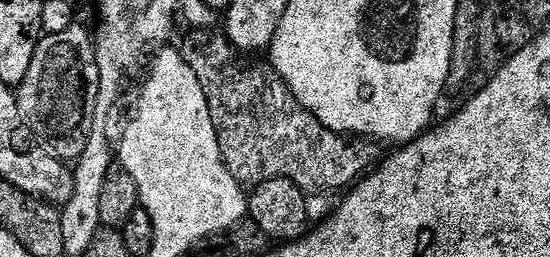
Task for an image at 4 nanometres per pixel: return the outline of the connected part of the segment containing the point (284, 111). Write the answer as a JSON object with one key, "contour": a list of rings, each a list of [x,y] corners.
{"contour":[[[214,28],[191,29],[188,34],[186,43],[181,43],[180,46],[182,55],[192,72],[196,72],[200,88],[204,88],[204,96],[208,100],[208,108],[212,112],[216,136],[222,149],[222,158],[226,161],[230,175],[243,187],[253,188],[268,180],[287,178],[301,190],[305,190],[307,195],[330,194],[333,190],[345,191],[353,187],[379,161],[380,146],[377,141],[337,134],[320,124],[320,120],[316,120],[316,116],[312,116],[308,108],[298,103],[296,96],[286,87],[286,81],[275,72],[269,61],[253,62],[250,59],[253,57],[239,52],[225,33]]]}

